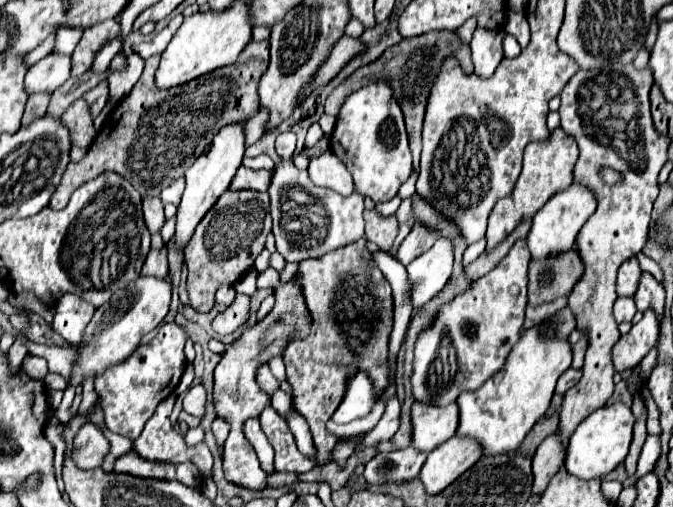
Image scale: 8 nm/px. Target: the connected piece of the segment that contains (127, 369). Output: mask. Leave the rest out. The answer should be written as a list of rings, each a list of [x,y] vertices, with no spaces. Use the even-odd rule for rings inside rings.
[[[161,324],[157,336],[149,342],[139,346],[131,358],[125,362],[111,366],[101,376],[95,378],[95,390],[101,396],[103,412],[105,412],[105,426],[121,436],[135,440],[149,416],[155,412],[157,404],[167,398],[181,380],[181,374],[187,366],[187,358],[183,352],[183,330],[179,324]]]

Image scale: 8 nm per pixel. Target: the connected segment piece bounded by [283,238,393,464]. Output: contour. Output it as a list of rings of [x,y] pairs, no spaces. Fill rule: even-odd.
[[[365,238],[333,250],[323,258],[303,260],[299,264],[299,282],[313,324],[311,334],[287,344],[283,360],[287,366],[287,382],[293,386],[293,404],[299,414],[307,416],[317,446],[317,460],[325,464],[327,454],[337,446],[339,438],[327,434],[325,422],[337,410],[347,374],[363,368],[375,380],[375,392],[387,386],[387,342],[393,328],[393,298],[391,286],[373,266],[371,252],[365,248]],[[375,358],[383,358],[379,366]]]

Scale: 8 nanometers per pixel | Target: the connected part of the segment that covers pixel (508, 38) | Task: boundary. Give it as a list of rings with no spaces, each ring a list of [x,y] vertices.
[[[505,34],[505,38],[503,38],[503,54],[505,54],[505,58],[515,58],[519,52],[521,52],[521,48],[519,48],[517,38],[513,34]]]

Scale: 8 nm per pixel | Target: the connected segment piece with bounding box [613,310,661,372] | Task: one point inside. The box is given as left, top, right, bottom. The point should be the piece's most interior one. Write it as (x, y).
(631, 348)

